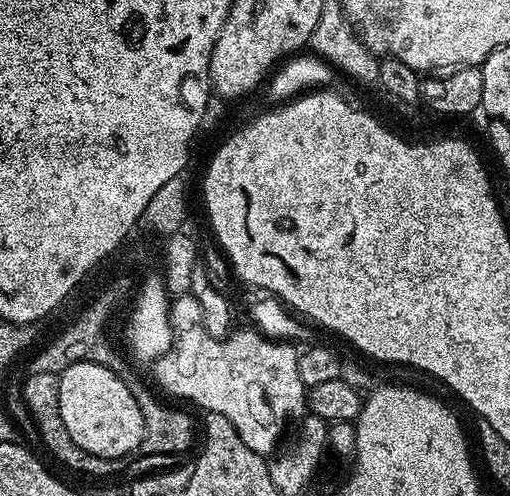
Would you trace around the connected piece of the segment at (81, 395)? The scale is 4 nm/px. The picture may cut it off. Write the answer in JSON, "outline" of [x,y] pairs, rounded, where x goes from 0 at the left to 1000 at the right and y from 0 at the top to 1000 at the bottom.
{"outline":[[[149,730],[118,752],[118,839],[141,891],[173,915],[235,925],[280,901],[286,885],[286,833],[275,827],[259,788],[212,738],[188,730]]]}

